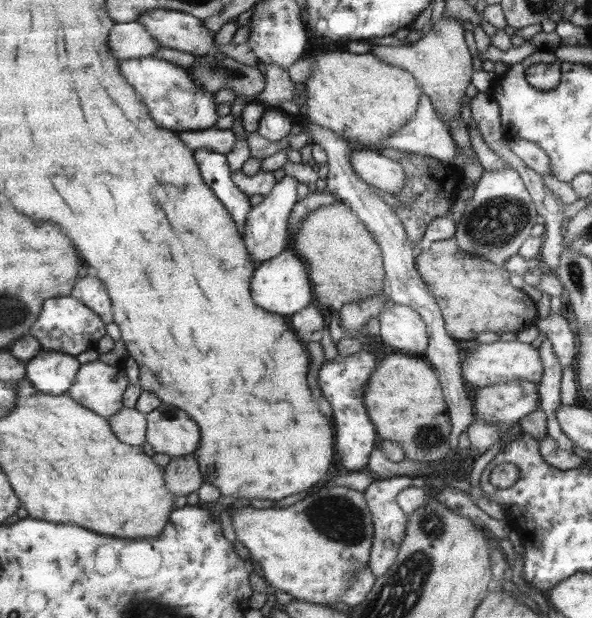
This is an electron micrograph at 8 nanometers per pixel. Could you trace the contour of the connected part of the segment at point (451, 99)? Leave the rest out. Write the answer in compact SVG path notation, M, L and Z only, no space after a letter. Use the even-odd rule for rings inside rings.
M442 18L434 25L429 25L426 35L411 46L384 46L376 44L372 46L369 54L372 54L380 61L387 62L390 65L396 65L407 69L420 81L424 95L429 96L434 111L438 119L450 130L450 122L454 118L460 118L460 106L462 98L466 96L466 88L470 86L470 76L472 76L472 56L470 50L464 42L464 28L454 18Z

